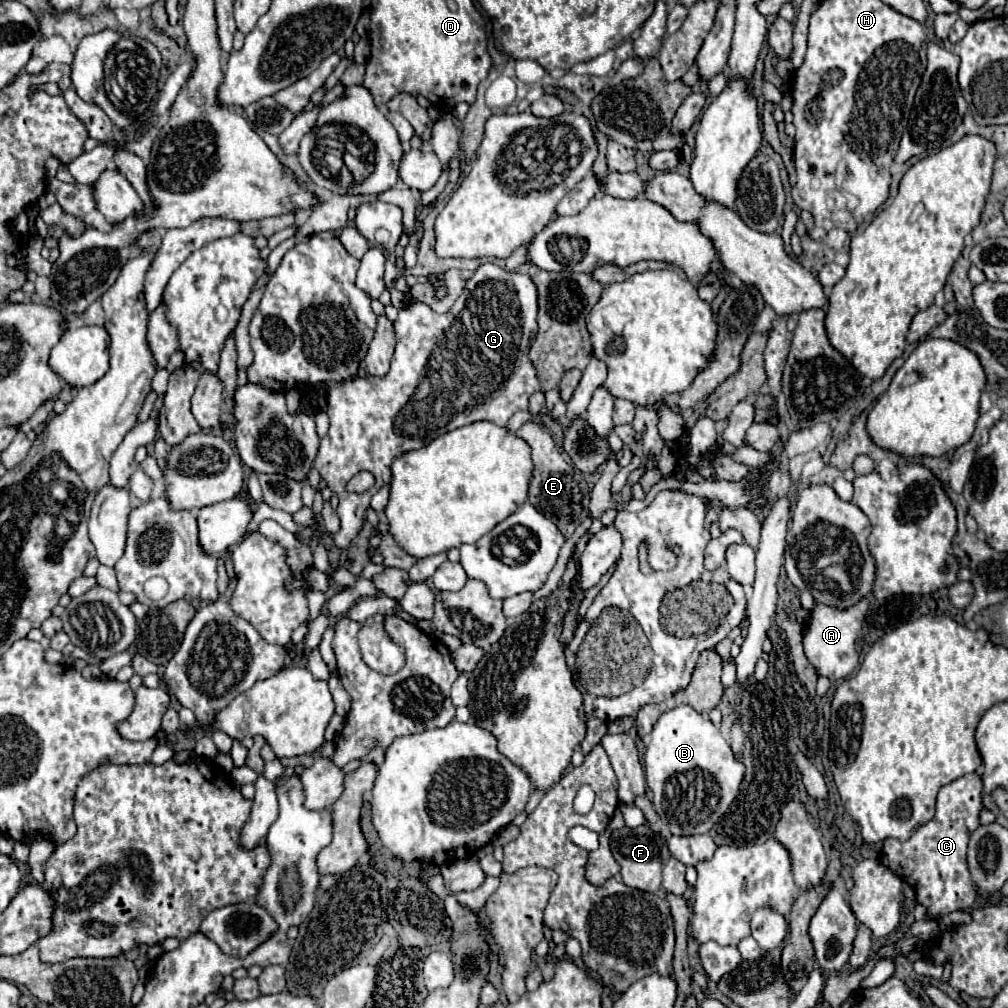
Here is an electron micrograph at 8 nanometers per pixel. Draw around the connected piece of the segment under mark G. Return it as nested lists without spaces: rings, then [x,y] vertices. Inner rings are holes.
[[[485,262],[467,280],[463,294],[447,314],[435,314],[429,306],[415,302],[405,304],[405,308],[399,310],[399,318],[395,322],[395,356],[385,378],[351,378],[349,382],[335,384],[329,390],[327,414],[331,424],[329,432],[321,438],[315,468],[321,472],[327,486],[339,496],[337,514],[341,518],[341,530],[333,540],[341,550],[349,550],[361,532],[371,496],[377,494],[381,486],[391,484],[391,464],[395,456],[423,448],[433,438],[477,420],[491,420],[505,426],[517,410],[529,408],[529,398],[539,390],[539,378],[529,360],[529,348],[537,336],[537,298],[537,286],[527,272],[509,272],[497,264]],[[361,470],[375,476],[375,486],[363,494],[347,492],[347,482]]]

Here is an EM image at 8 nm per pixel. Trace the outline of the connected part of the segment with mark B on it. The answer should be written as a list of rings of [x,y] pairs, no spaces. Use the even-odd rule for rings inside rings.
[[[679,704],[673,710],[667,710],[661,714],[657,724],[653,726],[653,732],[649,736],[649,744],[645,748],[643,766],[649,790],[653,792],[653,806],[661,820],[665,820],[665,828],[675,836],[695,836],[695,834],[707,834],[711,826],[725,814],[725,810],[731,806],[731,802],[737,796],[741,778],[745,768],[741,762],[735,760],[731,746],[721,736],[719,728],[703,714],[699,714],[689,704]]]

